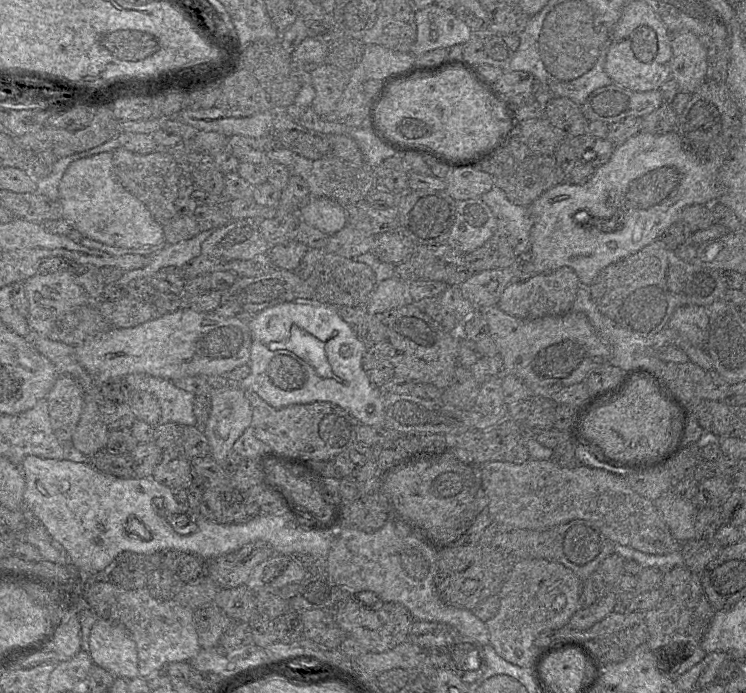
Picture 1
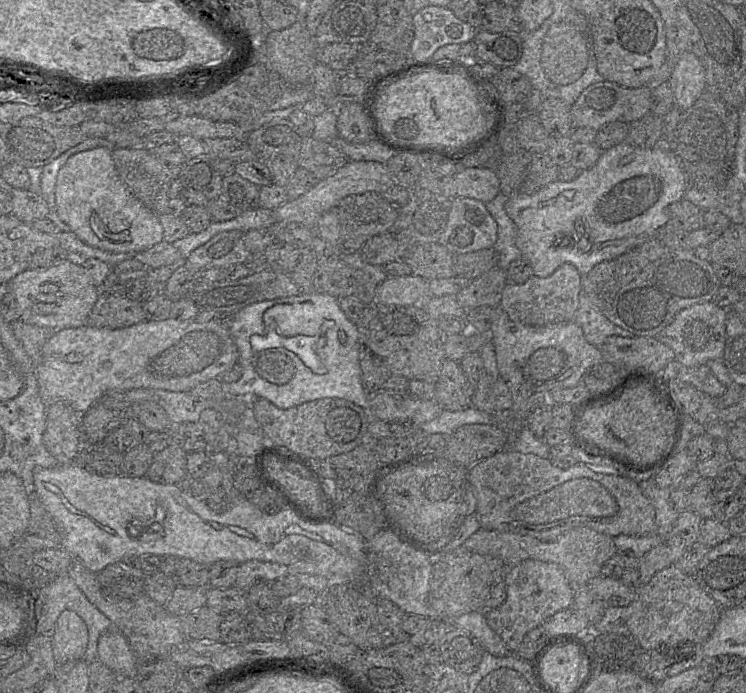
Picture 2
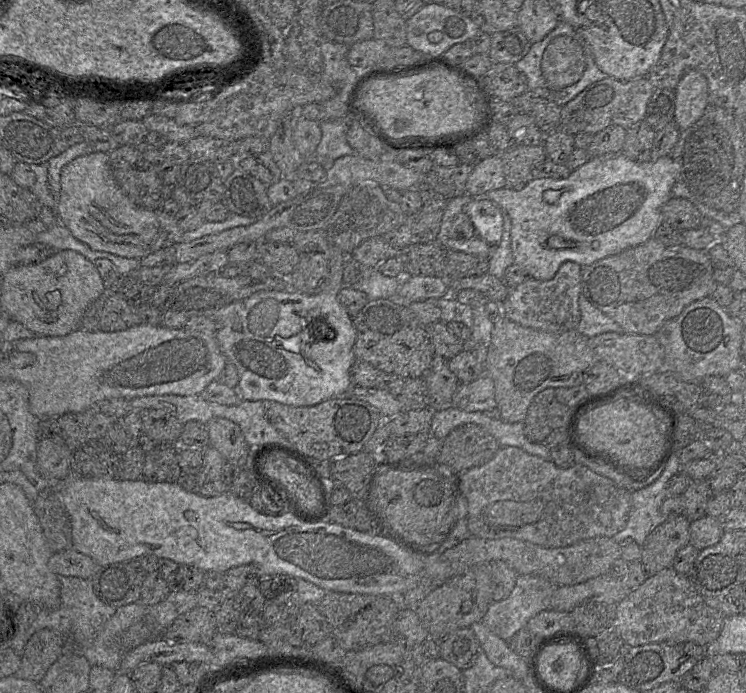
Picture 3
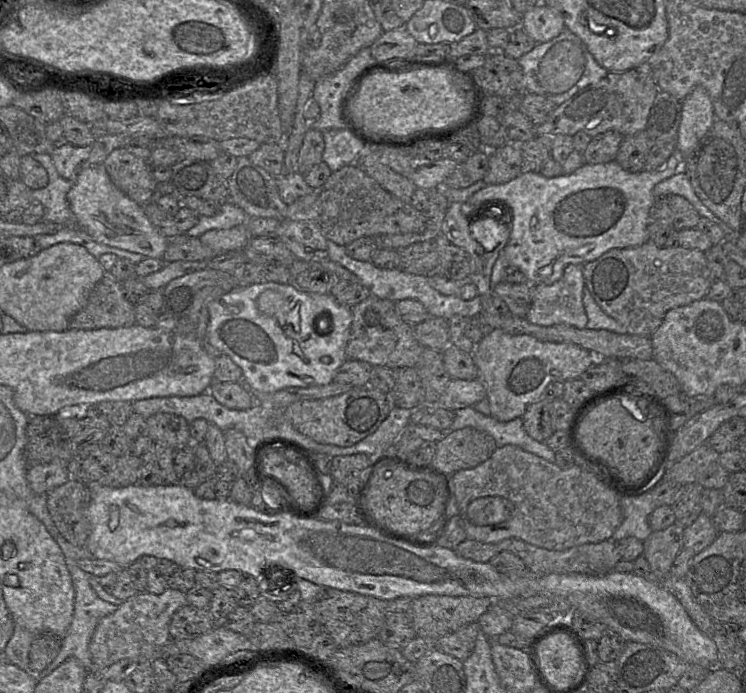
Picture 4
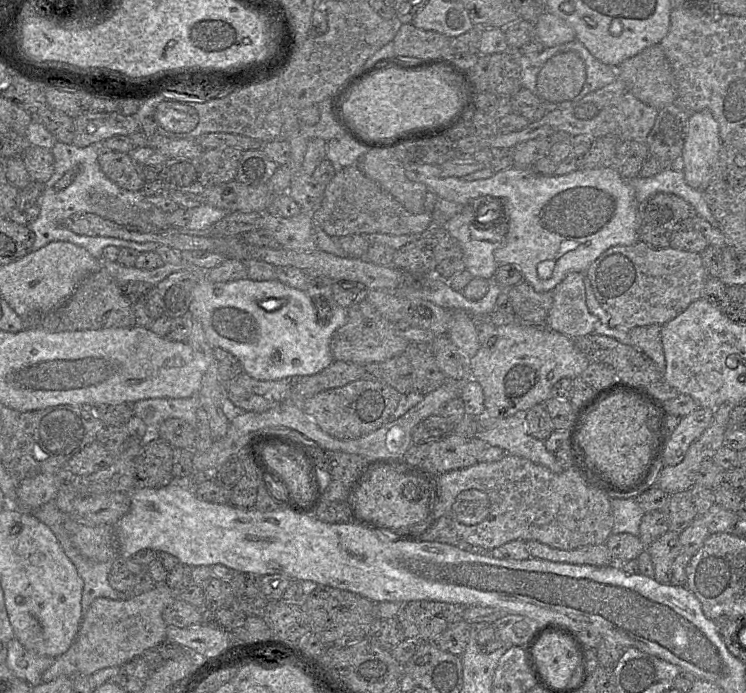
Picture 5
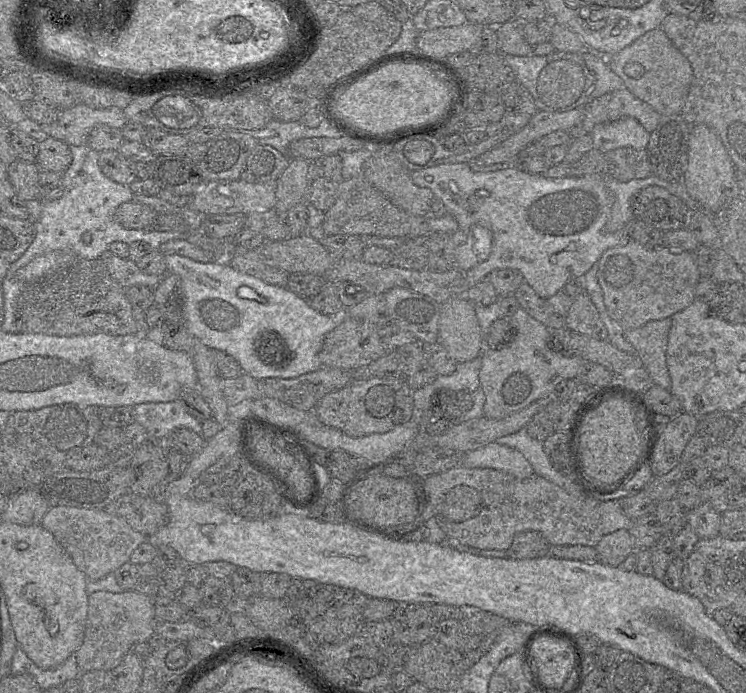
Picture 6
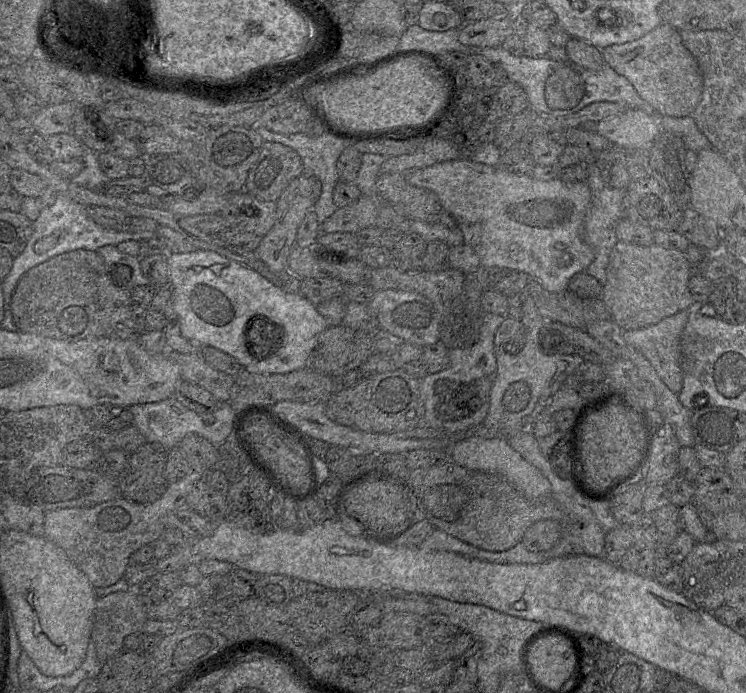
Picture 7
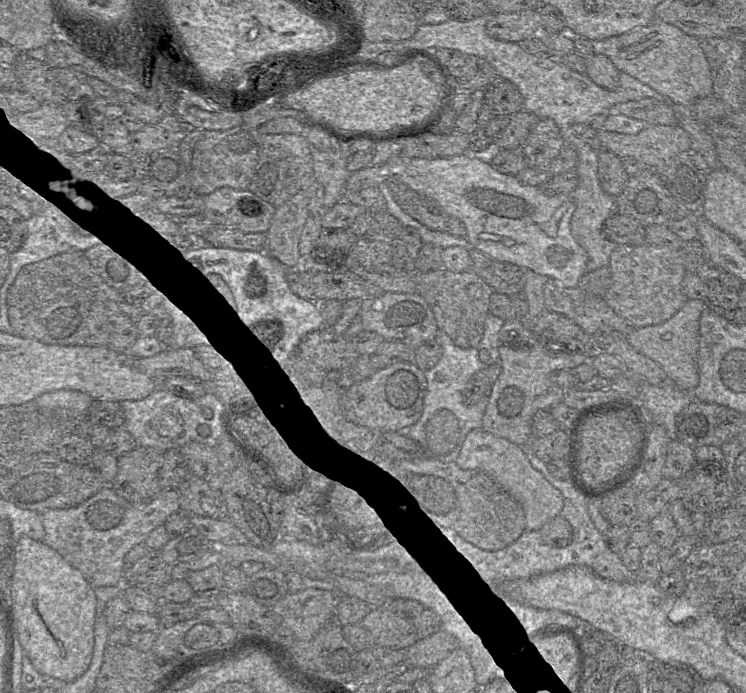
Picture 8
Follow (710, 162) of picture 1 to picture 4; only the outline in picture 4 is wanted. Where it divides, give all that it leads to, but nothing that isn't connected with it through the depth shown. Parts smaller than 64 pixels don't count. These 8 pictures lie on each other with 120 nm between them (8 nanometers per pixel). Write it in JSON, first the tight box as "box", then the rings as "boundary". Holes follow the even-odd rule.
{"box":[467,150,684,285],"boundary":[[[677,150],[668,158],[665,165],[656,171],[647,171],[642,170],[639,172],[628,172],[623,169],[616,160],[600,163],[600,164],[587,164],[584,163],[579,169],[574,171],[571,174],[562,174],[557,177],[545,177],[539,172],[526,172],[520,173],[517,177],[513,178],[509,182],[502,184],[486,184],[485,187],[474,193],[467,201],[471,206],[480,206],[484,205],[488,202],[491,203],[499,203],[505,213],[505,217],[507,215],[511,215],[513,219],[513,228],[511,239],[508,244],[503,249],[506,261],[509,265],[513,265],[518,267],[526,277],[526,282],[531,285],[538,284],[552,284],[558,281],[563,273],[565,268],[570,264],[584,265],[590,261],[593,261],[606,253],[611,249],[623,249],[641,245],[648,241],[648,229],[647,226],[650,222],[650,209],[653,206],[656,198],[653,193],[654,186],[662,180],[665,180],[671,176],[673,176],[676,172],[679,171],[683,164],[684,160],[682,160]]]}

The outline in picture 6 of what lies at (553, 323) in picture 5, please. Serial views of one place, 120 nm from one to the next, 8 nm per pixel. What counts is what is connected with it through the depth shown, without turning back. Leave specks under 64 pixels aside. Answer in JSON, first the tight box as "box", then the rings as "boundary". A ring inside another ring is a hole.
{"box":[566,292,608,340],"boundary":[[[585,292],[573,298],[566,318],[566,328],[597,340],[608,340],[607,329]]]}

